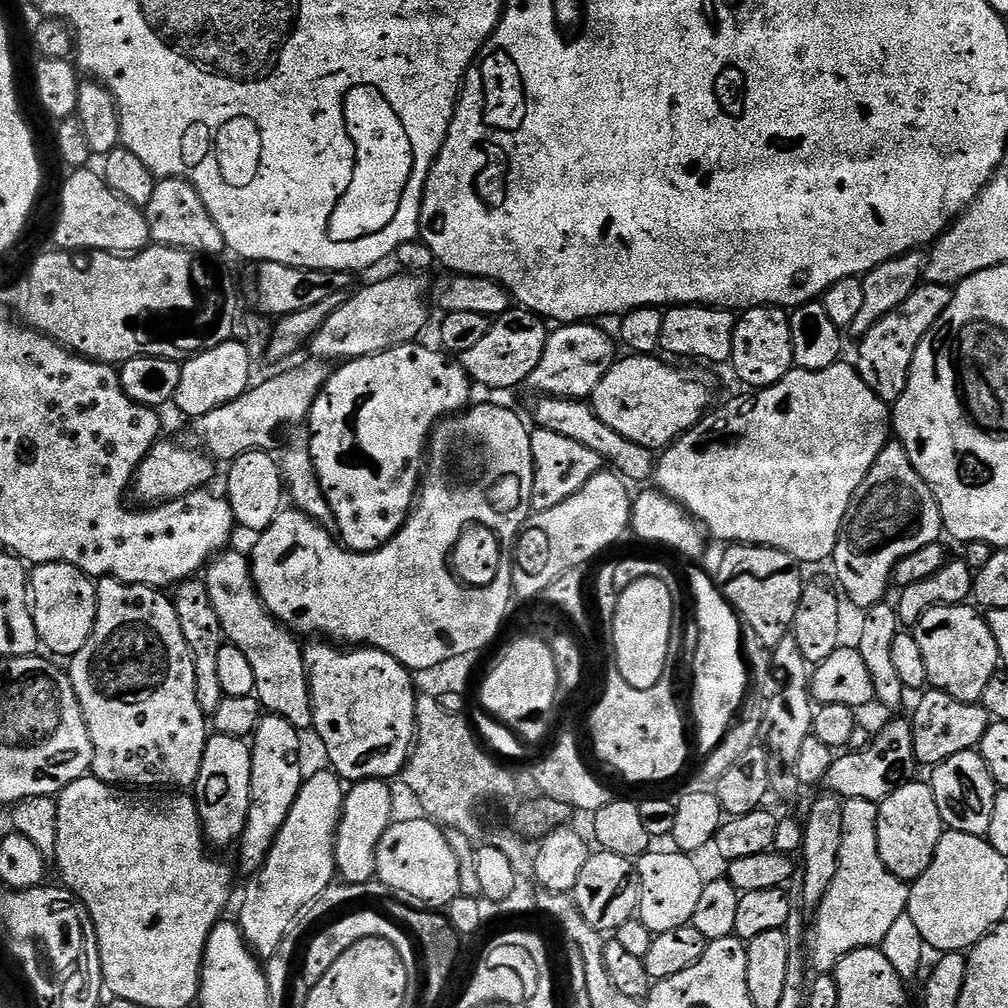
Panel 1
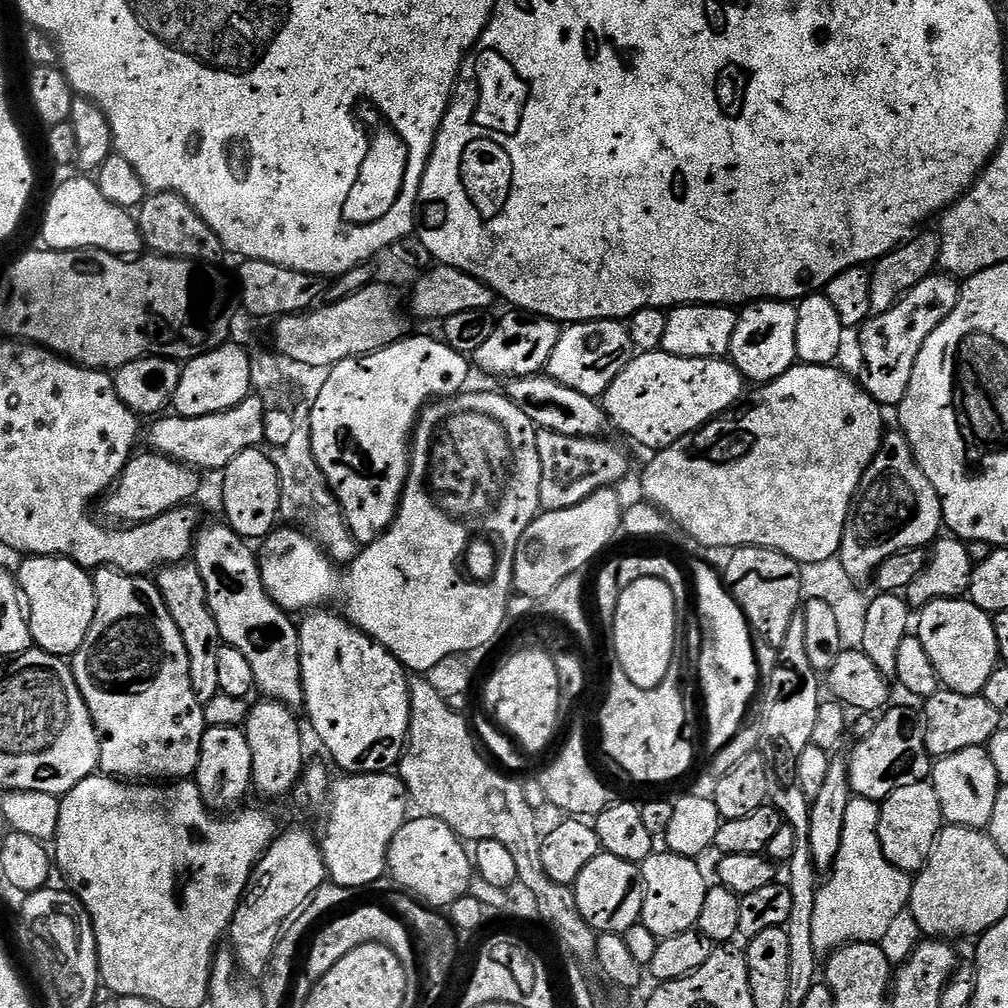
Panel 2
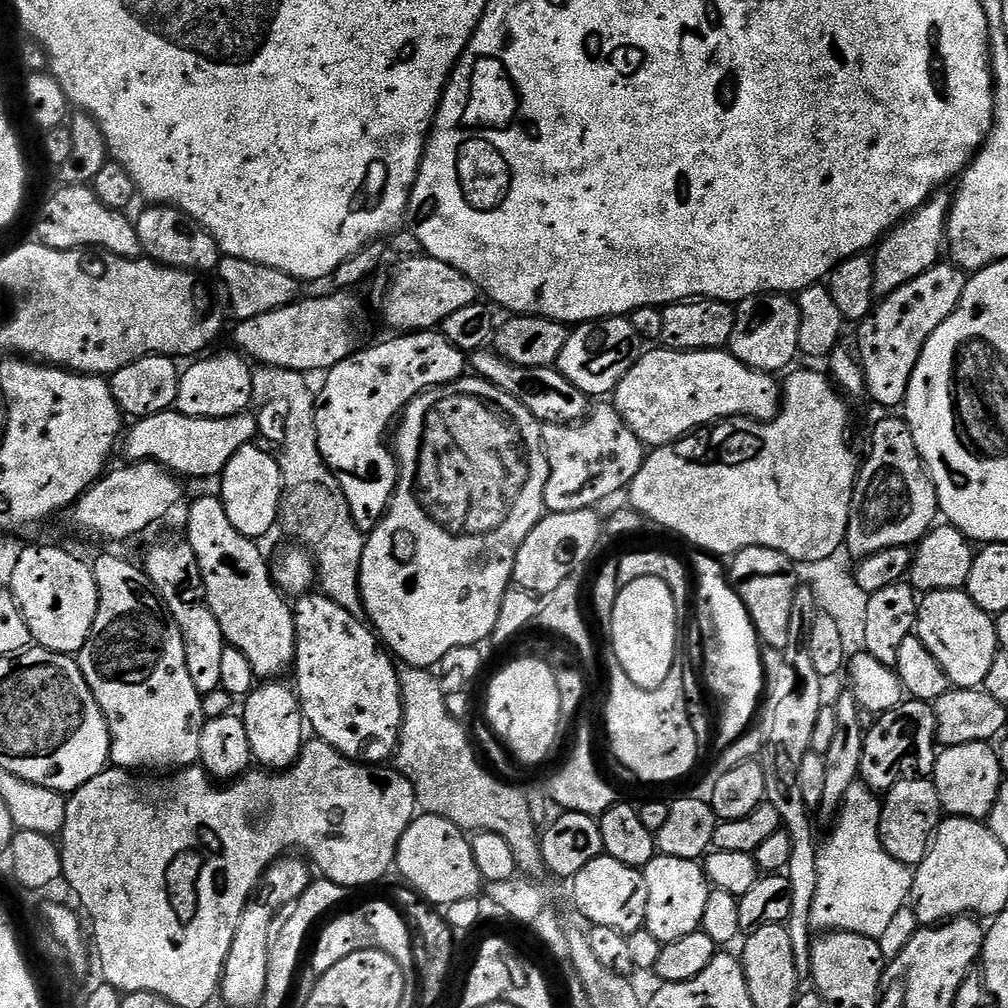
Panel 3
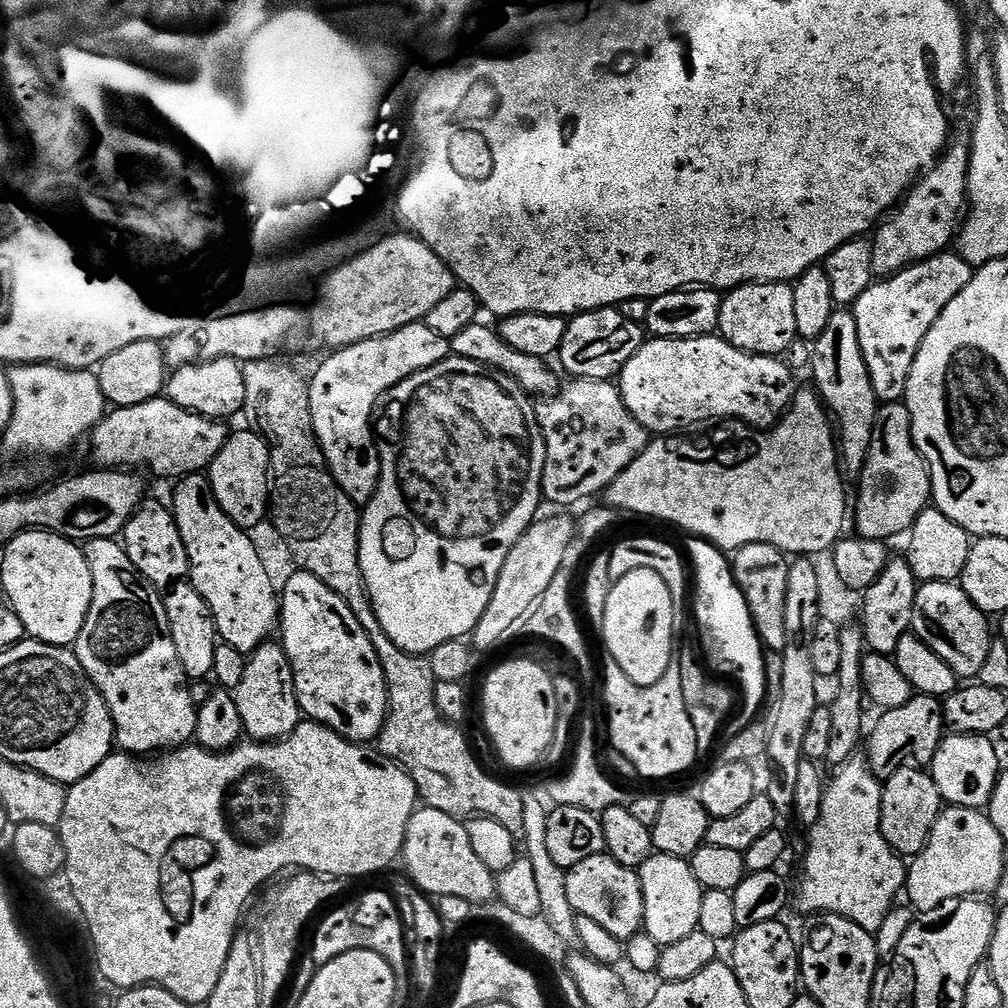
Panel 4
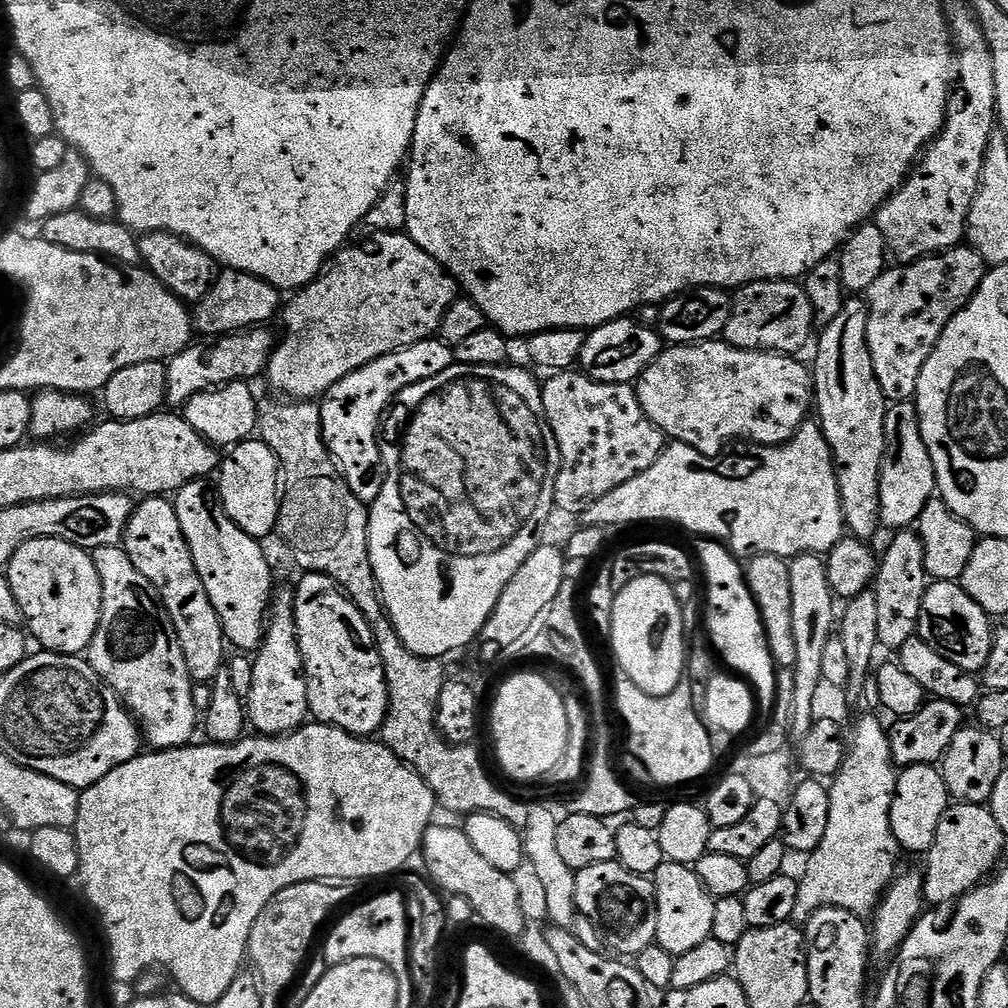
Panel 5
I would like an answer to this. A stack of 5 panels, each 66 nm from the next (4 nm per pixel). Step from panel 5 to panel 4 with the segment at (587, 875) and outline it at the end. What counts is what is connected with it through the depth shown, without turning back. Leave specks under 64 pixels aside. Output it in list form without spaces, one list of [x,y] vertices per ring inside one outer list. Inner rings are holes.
[[[607,854],[586,858],[586,862],[567,869],[566,894],[577,916],[598,922],[598,926],[610,930],[614,938],[627,942],[643,929],[644,891],[639,871],[622,866]]]

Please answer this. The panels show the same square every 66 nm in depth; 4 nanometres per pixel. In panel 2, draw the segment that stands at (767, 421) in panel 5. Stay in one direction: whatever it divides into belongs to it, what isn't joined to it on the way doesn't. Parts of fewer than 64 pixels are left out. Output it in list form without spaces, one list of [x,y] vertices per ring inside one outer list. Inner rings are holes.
[[[663,350],[640,352],[633,355],[632,361],[610,382],[604,392],[602,403],[611,427],[617,428],[624,436],[629,436],[644,448],[659,450],[669,448],[684,436],[691,436],[710,421],[717,419],[729,410],[735,409],[744,392],[746,381],[731,359],[707,360],[706,358],[678,358]]]

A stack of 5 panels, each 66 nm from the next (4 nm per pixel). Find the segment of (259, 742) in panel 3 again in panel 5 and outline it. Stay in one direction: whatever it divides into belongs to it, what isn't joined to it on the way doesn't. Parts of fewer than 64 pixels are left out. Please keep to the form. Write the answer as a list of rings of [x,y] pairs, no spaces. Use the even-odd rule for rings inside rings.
[[[291,587],[275,589],[272,603],[268,606],[268,617],[264,629],[264,643],[260,645],[252,660],[252,681],[250,694],[246,698],[246,720],[261,736],[287,736],[303,728],[309,719],[308,683],[304,677],[304,659],[298,646],[296,633],[296,598]]]

